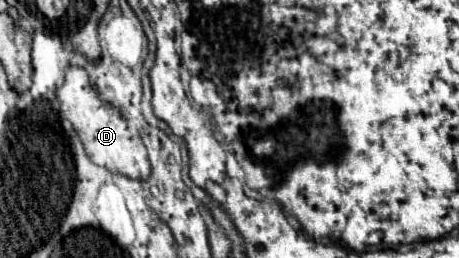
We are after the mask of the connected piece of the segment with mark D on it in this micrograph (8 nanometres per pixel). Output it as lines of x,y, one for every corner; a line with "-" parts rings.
72,66
66,72
66,82
58,92
58,102
62,114
72,122
76,134
80,136
80,142
86,148
88,158
94,164
104,166
110,172
122,174
132,180
146,180
150,176
150,160
136,126
124,120
116,108
100,102
98,94
88,82
88,74
82,68

